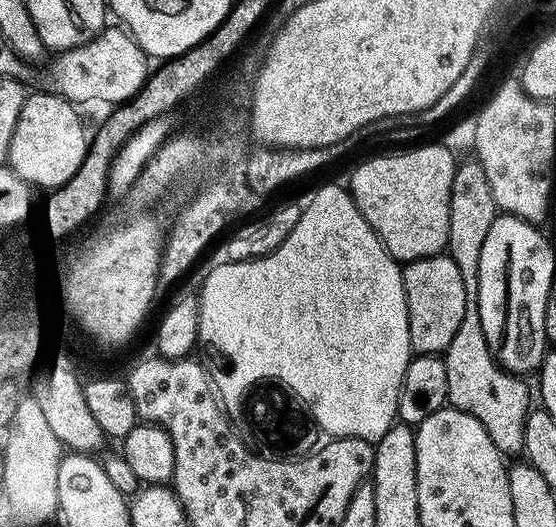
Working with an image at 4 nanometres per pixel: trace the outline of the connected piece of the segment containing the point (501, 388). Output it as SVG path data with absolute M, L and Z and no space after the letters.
M468 309L458 324L458 332L443 355L446 364L446 384L448 385L448 406L454 410L464 410L474 416L486 428L490 440L500 449L501 455L520 454L524 449L524 420L528 417L527 381L509 374L502 369L494 357L482 332L480 311Z

